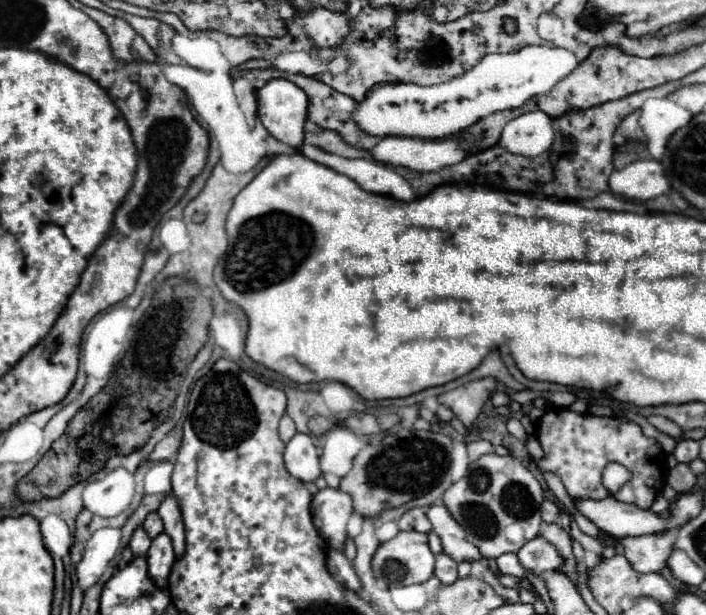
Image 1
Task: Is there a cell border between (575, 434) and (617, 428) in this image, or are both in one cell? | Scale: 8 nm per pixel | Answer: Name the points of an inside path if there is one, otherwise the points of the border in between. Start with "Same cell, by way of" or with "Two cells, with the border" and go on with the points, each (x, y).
Same cell, by way of (595, 441)

